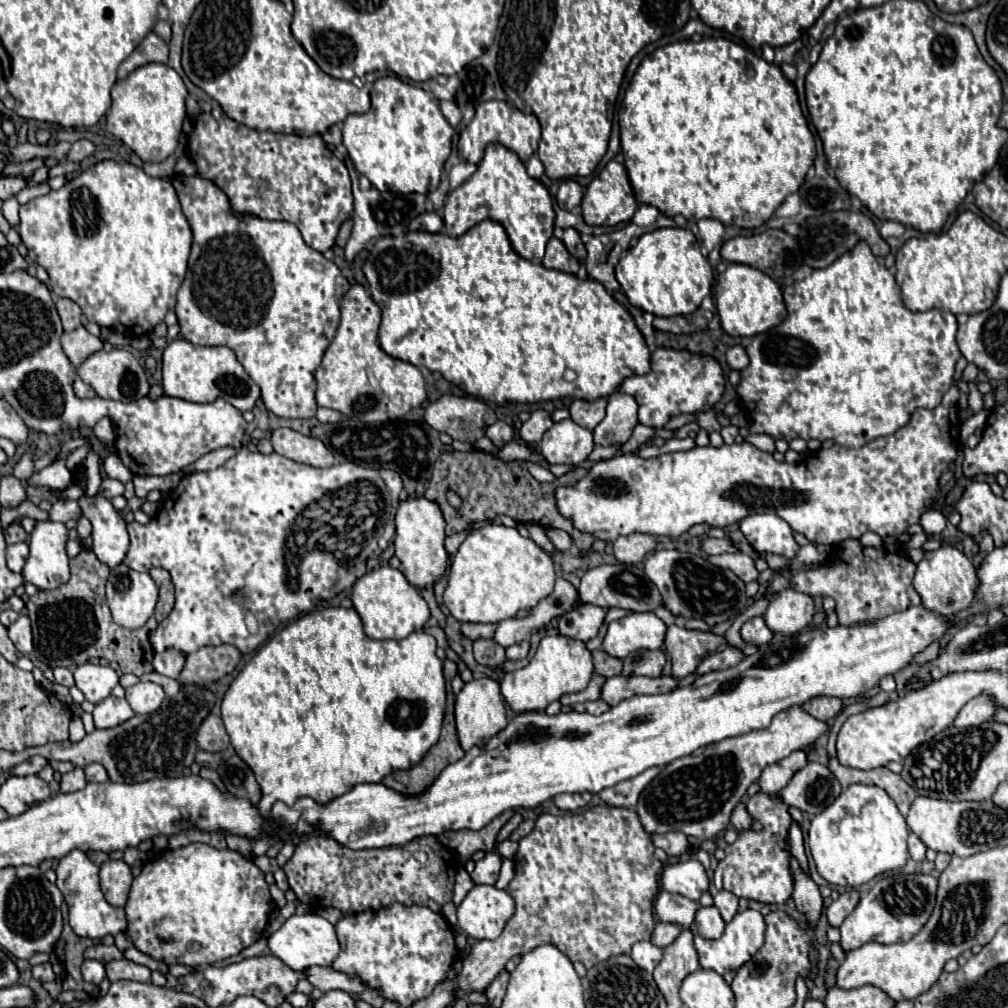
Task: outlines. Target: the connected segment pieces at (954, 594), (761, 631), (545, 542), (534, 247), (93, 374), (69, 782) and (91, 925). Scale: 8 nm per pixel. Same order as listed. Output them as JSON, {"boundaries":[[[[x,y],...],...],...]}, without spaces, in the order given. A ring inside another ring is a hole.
{"boundaries":[[[[941,546],[939,550],[925,552],[923,560],[917,564],[917,572],[913,578],[913,586],[927,610],[941,610],[941,606],[949,602],[949,598],[957,598],[957,606],[961,606],[961,602],[969,602],[975,584],[977,574],[973,562],[955,546]]],[[[755,616],[751,620],[747,620],[741,626],[741,638],[745,644],[757,644],[757,646],[765,646],[771,638],[773,632],[769,630],[769,626],[765,624],[765,620],[761,616]]],[[[525,523],[523,524],[527,530],[529,530],[529,534],[531,534],[531,538],[545,550],[545,552],[549,552],[549,554],[555,554],[557,552],[557,548],[553,546],[553,542],[549,540],[549,536],[545,534],[545,530],[543,528],[539,528],[539,526],[533,526],[533,523]]],[[[489,144],[475,174],[465,184],[449,192],[445,200],[443,222],[445,222],[445,232],[449,236],[461,236],[469,228],[473,228],[475,224],[487,218],[503,224],[503,228],[509,234],[511,246],[519,256],[527,260],[543,258],[547,242],[553,236],[553,228],[555,228],[553,200],[547,188],[539,180],[527,174],[521,158],[513,150],[501,144]]],[[[121,348],[113,350],[99,350],[91,354],[79,368],[77,368],[79,378],[89,384],[97,396],[107,398],[107,400],[119,400],[119,402],[135,402],[143,396],[149,394],[149,376],[147,370],[139,364],[139,360]]],[[[75,768],[75,770],[71,770],[71,772],[67,772],[67,774],[61,776],[59,788],[61,788],[61,792],[75,792],[75,790],[85,788],[85,784],[87,782],[85,782],[83,770],[81,768]]],[[[75,850],[69,858],[61,858],[55,868],[57,872],[57,888],[61,890],[67,906],[69,906],[69,926],[81,938],[103,938],[107,934],[119,934],[127,928],[127,918],[123,908],[113,908],[103,898],[99,888],[99,868],[87,858],[85,852]]]]}

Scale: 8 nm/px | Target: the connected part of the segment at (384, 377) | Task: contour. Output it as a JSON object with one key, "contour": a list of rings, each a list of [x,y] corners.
{"contour":[[[353,284],[341,298],[341,322],[335,338],[323,354],[321,366],[315,370],[319,406],[341,412],[357,422],[383,422],[401,418],[425,400],[425,378],[417,366],[391,358],[377,344],[381,310],[363,286]]]}

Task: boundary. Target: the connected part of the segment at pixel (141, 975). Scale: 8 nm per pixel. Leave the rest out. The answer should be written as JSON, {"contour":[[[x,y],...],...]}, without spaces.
{"contour":[[[113,960],[113,962],[107,962],[105,964],[107,968],[107,978],[111,982],[115,980],[137,980],[137,982],[149,982],[151,978],[151,970],[147,966],[139,966],[131,960]]]}

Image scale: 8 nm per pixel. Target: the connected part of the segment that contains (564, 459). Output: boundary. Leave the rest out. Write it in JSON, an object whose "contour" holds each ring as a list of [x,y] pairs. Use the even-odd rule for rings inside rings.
{"contour":[[[563,420],[553,424],[543,440],[541,440],[541,454],[547,458],[549,464],[581,464],[593,450],[593,434],[575,424],[573,420]]]}

